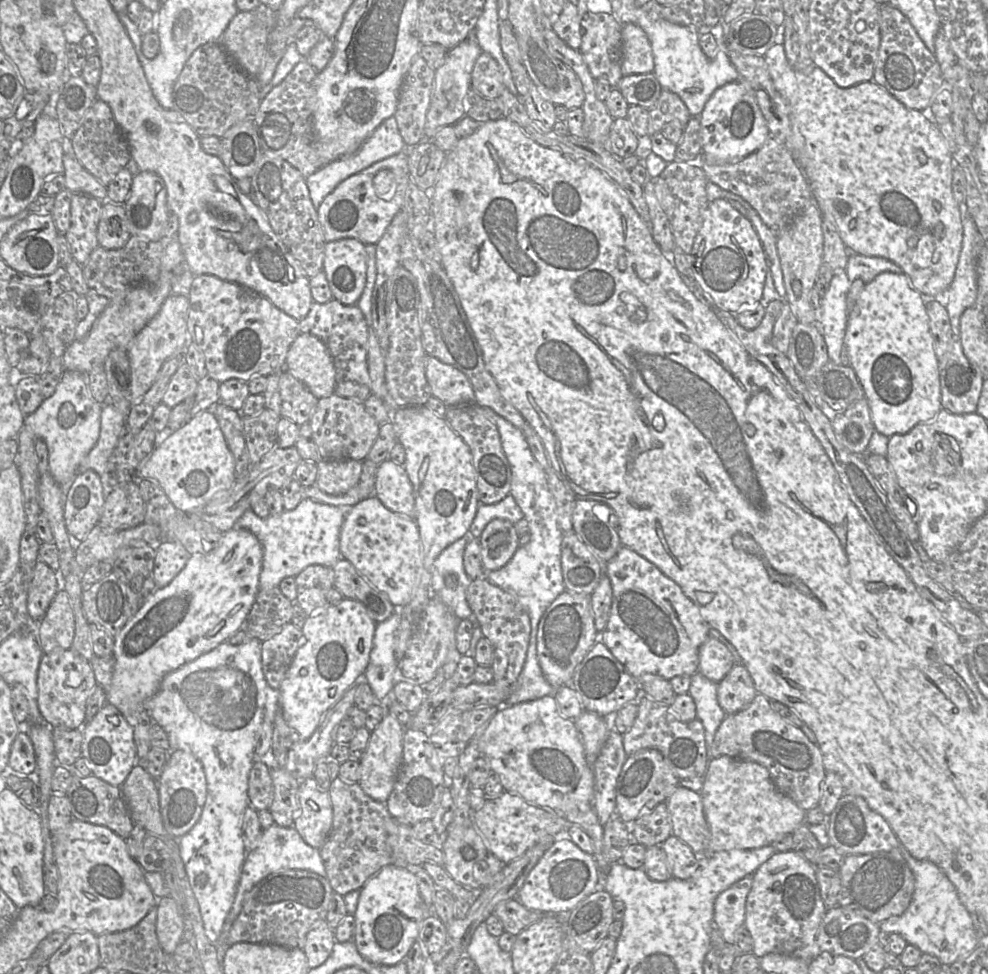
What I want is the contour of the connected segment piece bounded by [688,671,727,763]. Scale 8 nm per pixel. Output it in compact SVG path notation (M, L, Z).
M697 671L691 676L688 691L695 702L697 718L704 726L708 763L713 758L711 747L716 731L727 715L718 703L717 685Z

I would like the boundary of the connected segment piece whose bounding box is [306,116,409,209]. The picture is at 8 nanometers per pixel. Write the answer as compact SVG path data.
M391 116L382 122L356 151L338 158L306 177L306 184L314 207L318 209L324 199L351 175L360 173L372 164L398 154L404 149L409 149L409 147L400 134L395 116Z

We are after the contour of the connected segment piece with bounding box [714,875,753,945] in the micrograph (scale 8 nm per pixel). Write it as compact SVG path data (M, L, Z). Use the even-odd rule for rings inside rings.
M749 875L721 892L714 904L714 925L728 945L736 945L736 933L744 926L747 896L752 888Z

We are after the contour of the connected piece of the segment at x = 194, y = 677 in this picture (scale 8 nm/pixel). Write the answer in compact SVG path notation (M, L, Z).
M249 637L247 641L240 644L231 644L228 641L220 643L212 650L166 674L158 685L158 689L156 690L155 694L146 701L146 709L150 713L154 723L160 724L167 732L171 750L181 749L192 753L201 763L205 773L206 800L202 812L195 823L189 828L189 830L187 830L177 839L177 845L189 885L199 906L205 935L211 943L216 943L221 934L225 918L228 915L235 900L240 874L243 875L243 880L245 880L245 889L249 889L249 892L263 878L280 870L306 870L326 877L326 870L320 855L320 849L314 848L307 844L293 826L282 827L276 823L273 823L269 828L262 831L257 846L248 852L246 851L241 838L242 820L245 810L249 806L248 778L250 770L255 761L255 745L257 734L264 718L264 709L266 701L269 698L270 689L270 686L268 685L262 670L262 642L263 641L257 638Z

